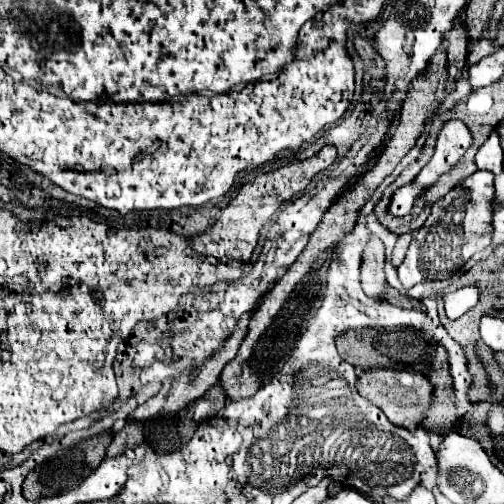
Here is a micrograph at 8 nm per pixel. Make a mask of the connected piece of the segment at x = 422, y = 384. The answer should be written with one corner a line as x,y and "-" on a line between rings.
371,369
371,371
365,371
363,375
359,375
357,391
361,397
365,397
373,405
377,405
393,425
413,431
415,427
421,427
425,413
433,403
435,387
421,373
393,371
393,369

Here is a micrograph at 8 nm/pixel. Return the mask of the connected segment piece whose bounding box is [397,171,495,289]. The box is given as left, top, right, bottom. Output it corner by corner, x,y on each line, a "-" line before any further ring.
475,171
433,205
425,225
413,231
409,251
397,269
399,281
403,283
405,289
411,289
413,285
423,281
451,279
453,275
459,273
461,263
465,263
475,253
485,251
491,245
493,239
491,199
495,199
491,171

